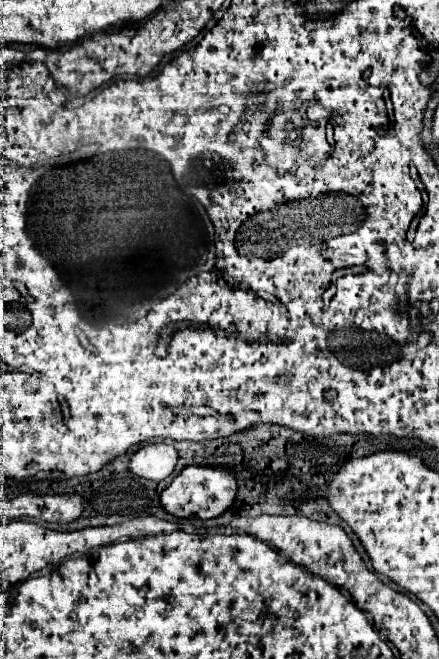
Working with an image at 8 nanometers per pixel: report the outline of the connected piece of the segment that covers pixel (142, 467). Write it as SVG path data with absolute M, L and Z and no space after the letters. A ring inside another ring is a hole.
M148 444L140 448L130 460L130 472L148 480L168 478L178 462L178 452L170 444Z

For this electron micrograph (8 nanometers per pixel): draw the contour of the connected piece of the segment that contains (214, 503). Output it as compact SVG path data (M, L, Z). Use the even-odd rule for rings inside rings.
M186 466L174 480L172 484L160 494L160 504L162 508L176 516L176 518L194 518L198 516L200 520L206 518L216 518L224 510L232 506L236 498L236 478L224 470L224 468L208 468L208 466Z

